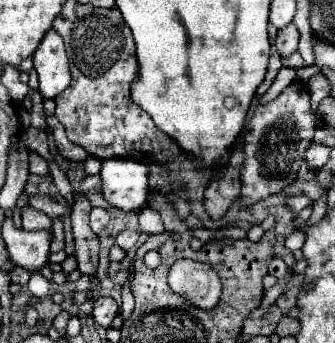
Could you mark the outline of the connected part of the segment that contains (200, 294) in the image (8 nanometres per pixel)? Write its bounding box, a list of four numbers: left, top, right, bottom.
[168,260,222,308]

